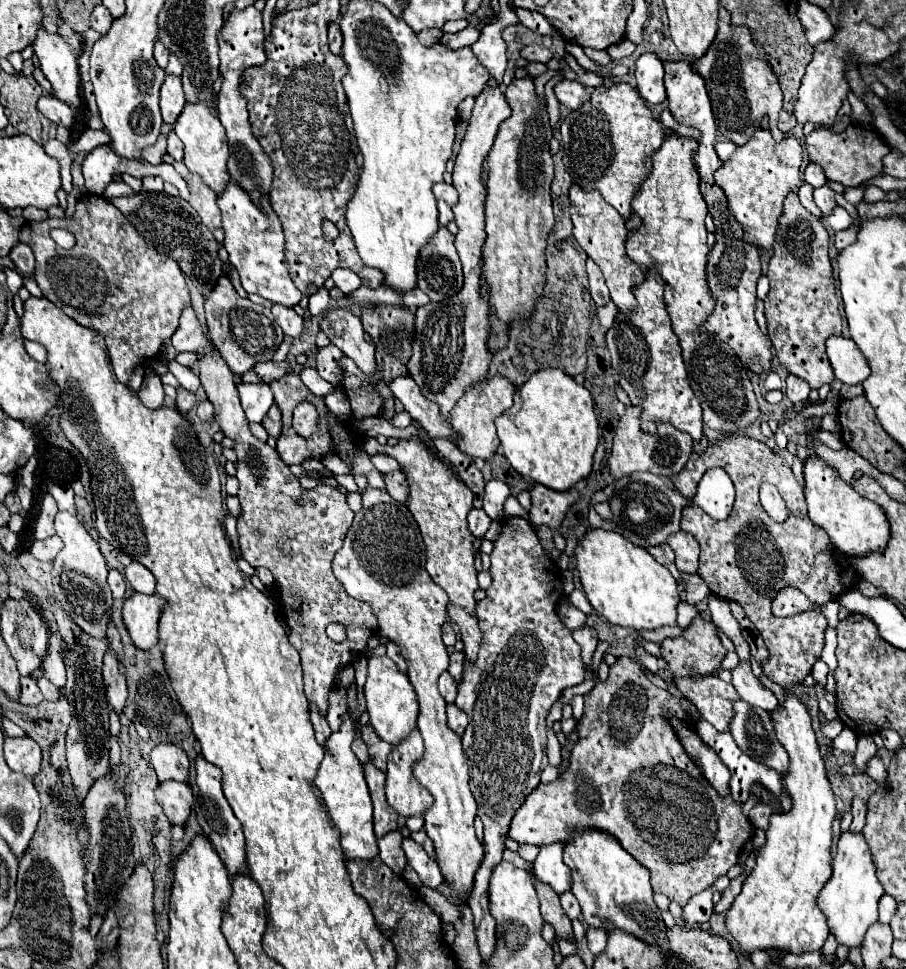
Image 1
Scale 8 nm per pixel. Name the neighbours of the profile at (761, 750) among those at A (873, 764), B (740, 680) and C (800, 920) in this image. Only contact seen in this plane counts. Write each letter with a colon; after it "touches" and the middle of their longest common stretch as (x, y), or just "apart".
A: apart
B: touches (754, 706)
C: touches (779, 743)

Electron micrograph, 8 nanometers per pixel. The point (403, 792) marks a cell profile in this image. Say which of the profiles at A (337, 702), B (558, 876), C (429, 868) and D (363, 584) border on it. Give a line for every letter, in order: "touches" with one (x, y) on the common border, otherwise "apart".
A: apart
B: apart
C: apart
D: touches (415, 776)

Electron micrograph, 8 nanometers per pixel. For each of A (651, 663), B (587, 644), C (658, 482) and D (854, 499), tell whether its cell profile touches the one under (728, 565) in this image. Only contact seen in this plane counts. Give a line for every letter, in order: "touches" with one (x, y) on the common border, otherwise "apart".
A: apart
B: apart
C: touches (684, 496)
D: touches (822, 527)

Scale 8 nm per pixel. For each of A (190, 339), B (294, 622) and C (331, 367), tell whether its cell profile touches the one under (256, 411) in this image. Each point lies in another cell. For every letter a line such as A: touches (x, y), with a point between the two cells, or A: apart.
A: apart
B: touches (241, 405)
C: apart

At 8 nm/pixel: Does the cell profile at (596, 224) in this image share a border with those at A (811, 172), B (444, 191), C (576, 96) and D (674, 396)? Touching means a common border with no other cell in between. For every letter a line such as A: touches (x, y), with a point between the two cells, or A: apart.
A: apart
B: apart
C: apart
D: touches (634, 295)

